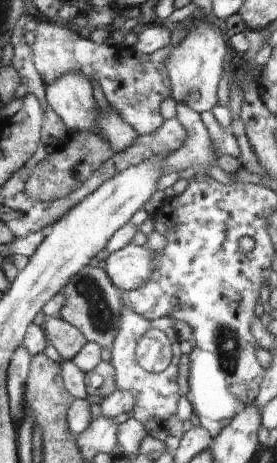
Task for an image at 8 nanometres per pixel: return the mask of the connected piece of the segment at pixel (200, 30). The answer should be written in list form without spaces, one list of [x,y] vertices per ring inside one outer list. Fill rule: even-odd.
[[[198,22],[177,47],[171,47],[167,75],[171,84],[171,97],[176,102],[187,104],[198,114],[211,111],[218,105],[217,88],[224,70],[223,64],[228,60],[226,39],[219,23],[208,25]]]

